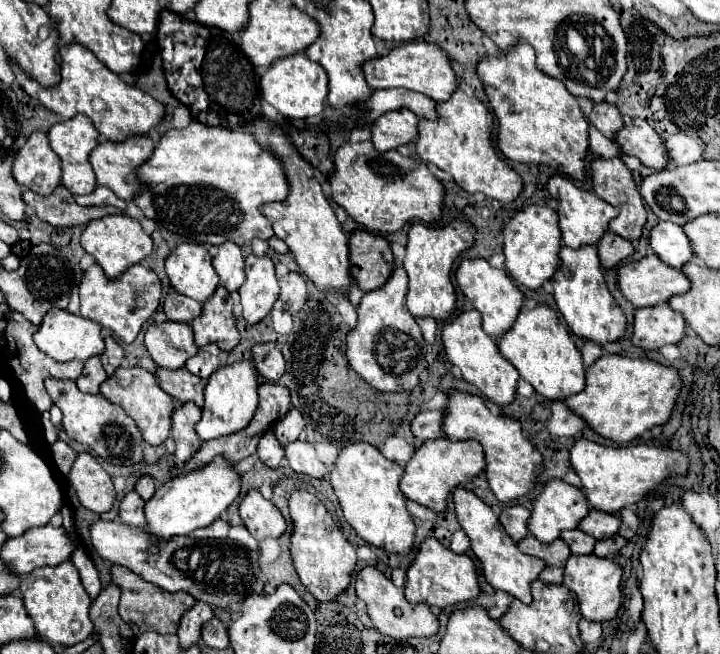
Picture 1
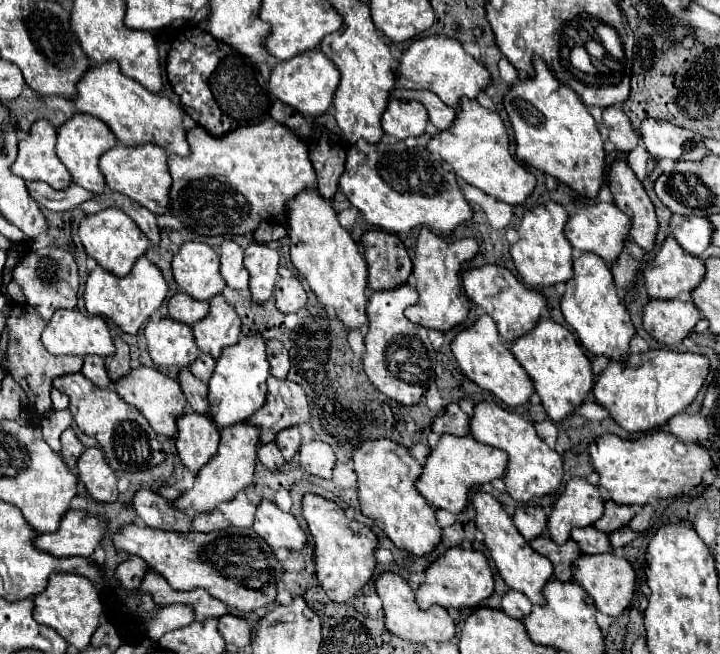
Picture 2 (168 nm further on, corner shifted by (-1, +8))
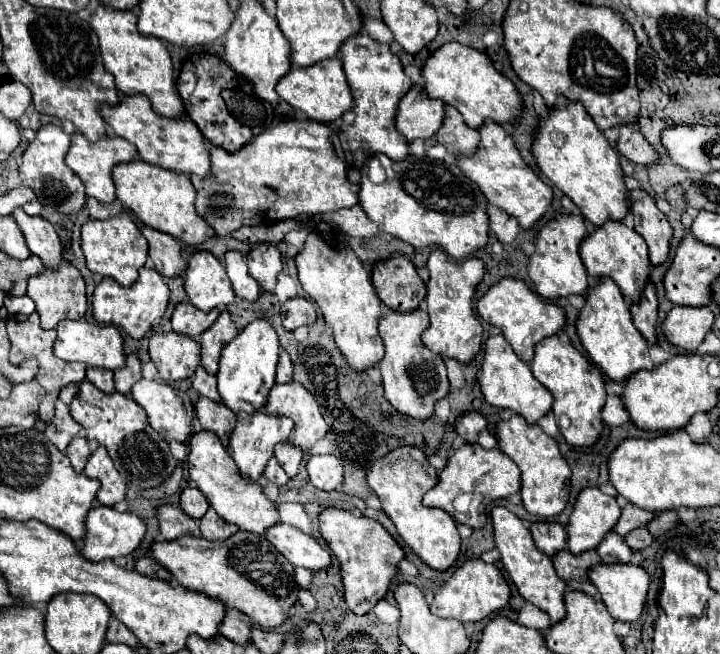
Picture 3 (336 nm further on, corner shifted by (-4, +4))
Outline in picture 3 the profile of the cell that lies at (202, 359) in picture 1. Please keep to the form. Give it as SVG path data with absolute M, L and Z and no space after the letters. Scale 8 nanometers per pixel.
M198 367L196 373L194 373L194 391L200 393L202 397L208 397L208 399L212 399L216 403L222 403L218 391L216 391L216 377L206 373L204 367Z

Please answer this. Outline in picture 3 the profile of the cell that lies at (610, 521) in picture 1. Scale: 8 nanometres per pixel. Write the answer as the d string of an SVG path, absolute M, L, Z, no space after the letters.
M628 503L628 505L622 509L622 517L618 519L614 531L616 531L618 535L626 535L626 533L630 533L632 529L638 529L638 527L646 525L648 521L652 521L652 517L654 517L654 513L644 511L644 509L638 509L636 505Z

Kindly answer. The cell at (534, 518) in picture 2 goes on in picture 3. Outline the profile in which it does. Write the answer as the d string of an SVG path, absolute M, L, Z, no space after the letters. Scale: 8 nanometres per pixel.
M538 521L532 525L532 537L534 543L540 551L544 551L546 555L554 557L558 551L566 549L566 539L568 533L560 523L552 523L552 521Z

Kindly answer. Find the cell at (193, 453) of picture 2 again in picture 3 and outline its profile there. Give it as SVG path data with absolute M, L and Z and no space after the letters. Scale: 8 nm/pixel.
M200 431L190 437L190 453L188 453L188 473L190 479L198 485L198 489L206 495L210 507L222 515L224 521L242 527L244 531L264 535L266 529L278 525L282 519L278 515L276 505L264 495L260 483L252 479L240 479L238 467L234 465L228 451L222 447L220 439L214 433Z

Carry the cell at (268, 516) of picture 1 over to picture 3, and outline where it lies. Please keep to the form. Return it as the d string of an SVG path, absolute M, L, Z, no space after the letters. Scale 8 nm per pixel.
M286 523L274 525L266 531L268 541L294 565L310 571L322 571L330 567L330 553L312 537Z

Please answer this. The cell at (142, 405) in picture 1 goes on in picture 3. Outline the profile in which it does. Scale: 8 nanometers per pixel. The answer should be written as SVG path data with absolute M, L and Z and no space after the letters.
M142 379L132 387L132 399L146 411L150 427L164 441L184 443L190 437L194 407L186 393L166 383Z

